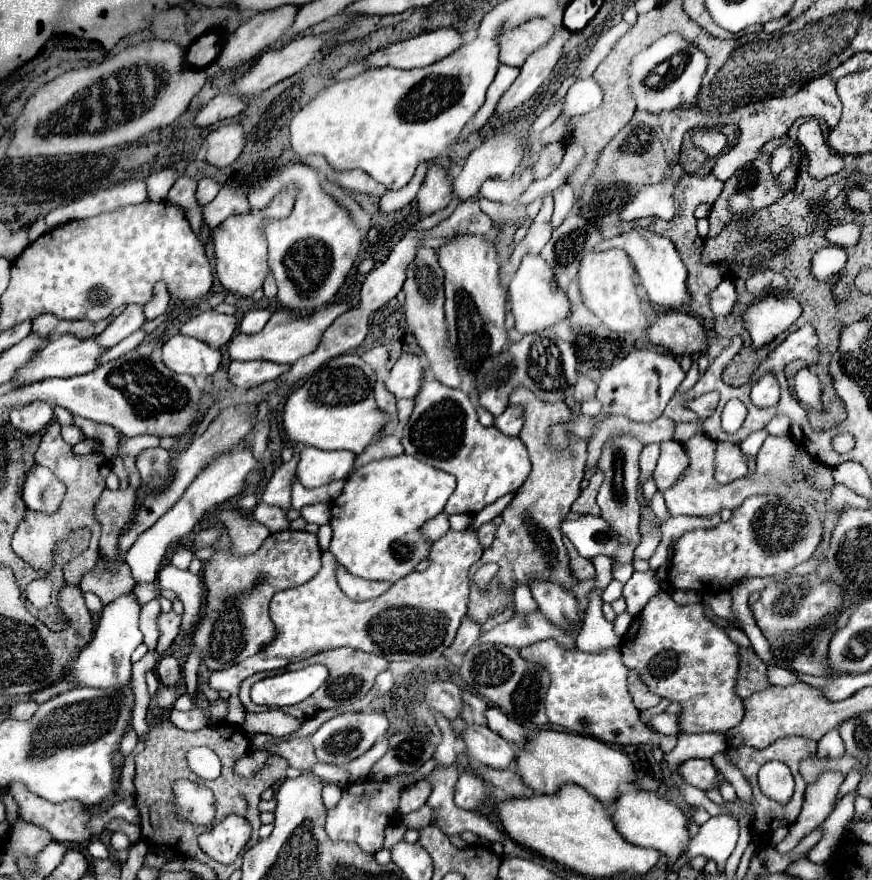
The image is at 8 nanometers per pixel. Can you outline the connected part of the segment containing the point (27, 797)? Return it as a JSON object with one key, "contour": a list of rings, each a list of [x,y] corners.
{"contour":[[[120,750],[114,752],[112,762],[116,766],[116,774],[114,774],[114,786],[116,786],[116,790],[114,790],[112,796],[108,796],[106,800],[102,800],[96,806],[86,806],[86,804],[80,804],[78,800],[66,800],[66,802],[60,802],[60,804],[52,804],[52,802],[48,802],[48,800],[44,800],[44,798],[40,798],[36,794],[32,794],[22,782],[10,784],[8,790],[10,790],[10,794],[14,796],[14,800],[18,804],[18,818],[24,820],[24,822],[32,822],[36,826],[46,828],[56,842],[88,842],[92,838],[92,830],[88,828],[90,818],[94,818],[94,816],[98,816],[102,812],[108,812],[110,806],[112,806],[114,796],[120,792],[120,770],[122,770],[122,764],[124,764],[124,756],[120,754]]]}

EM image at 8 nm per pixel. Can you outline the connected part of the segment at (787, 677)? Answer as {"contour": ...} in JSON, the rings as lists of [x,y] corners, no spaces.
{"contour":[[[777,665],[768,667],[767,676],[771,684],[779,686],[788,686],[800,681],[792,672]]]}

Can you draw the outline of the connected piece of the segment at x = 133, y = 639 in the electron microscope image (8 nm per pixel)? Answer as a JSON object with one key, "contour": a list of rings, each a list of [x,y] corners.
{"contour":[[[120,596],[112,604],[108,604],[98,620],[98,628],[94,632],[94,640],[78,652],[78,656],[70,662],[70,668],[66,670],[66,676],[54,684],[54,688],[34,692],[30,694],[32,700],[38,700],[40,704],[54,698],[56,694],[62,694],[66,690],[72,690],[74,686],[92,686],[92,688],[116,688],[126,686],[130,682],[132,674],[132,662],[130,656],[138,644],[142,644],[142,632],[138,628],[138,616],[140,616],[140,604],[134,596]]]}

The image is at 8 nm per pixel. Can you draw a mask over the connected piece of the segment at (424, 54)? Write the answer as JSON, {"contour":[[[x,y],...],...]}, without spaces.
{"contour":[[[440,28],[434,32],[424,32],[420,36],[408,38],[404,42],[382,48],[366,58],[370,68],[394,66],[394,68],[420,68],[434,64],[462,44],[462,34],[456,28]]]}

